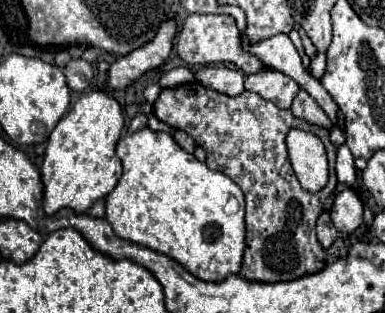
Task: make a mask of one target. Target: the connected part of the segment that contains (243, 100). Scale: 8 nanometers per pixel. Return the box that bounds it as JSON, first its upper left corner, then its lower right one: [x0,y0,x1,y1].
[153,81,337,283]

